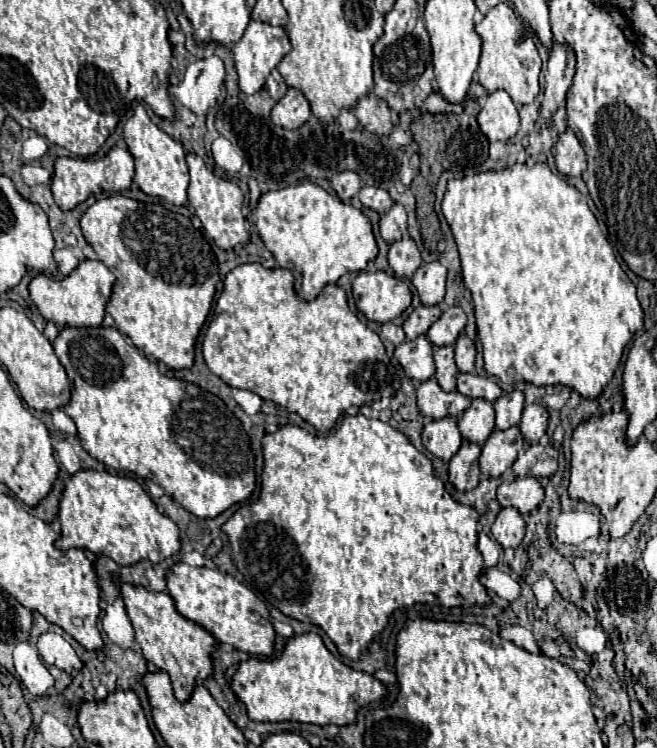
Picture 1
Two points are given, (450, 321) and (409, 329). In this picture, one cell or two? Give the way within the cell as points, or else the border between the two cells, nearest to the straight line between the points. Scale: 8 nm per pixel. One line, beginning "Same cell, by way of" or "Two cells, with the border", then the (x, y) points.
Two cells, with the border (426, 334), (428, 332), (428, 329), (430, 329), (430, 327), (432, 327), (432, 325), (436, 321), (438, 321), (438, 319), (442, 316), (444, 308)

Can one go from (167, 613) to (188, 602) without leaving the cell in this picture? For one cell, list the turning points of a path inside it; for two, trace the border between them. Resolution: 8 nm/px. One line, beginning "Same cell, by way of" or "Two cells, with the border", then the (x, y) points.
Two cells, with the border (168, 592), (176, 604), (176, 609), (186, 619), (195, 621), (208, 629), (214, 637), (218, 638), (220, 645)

